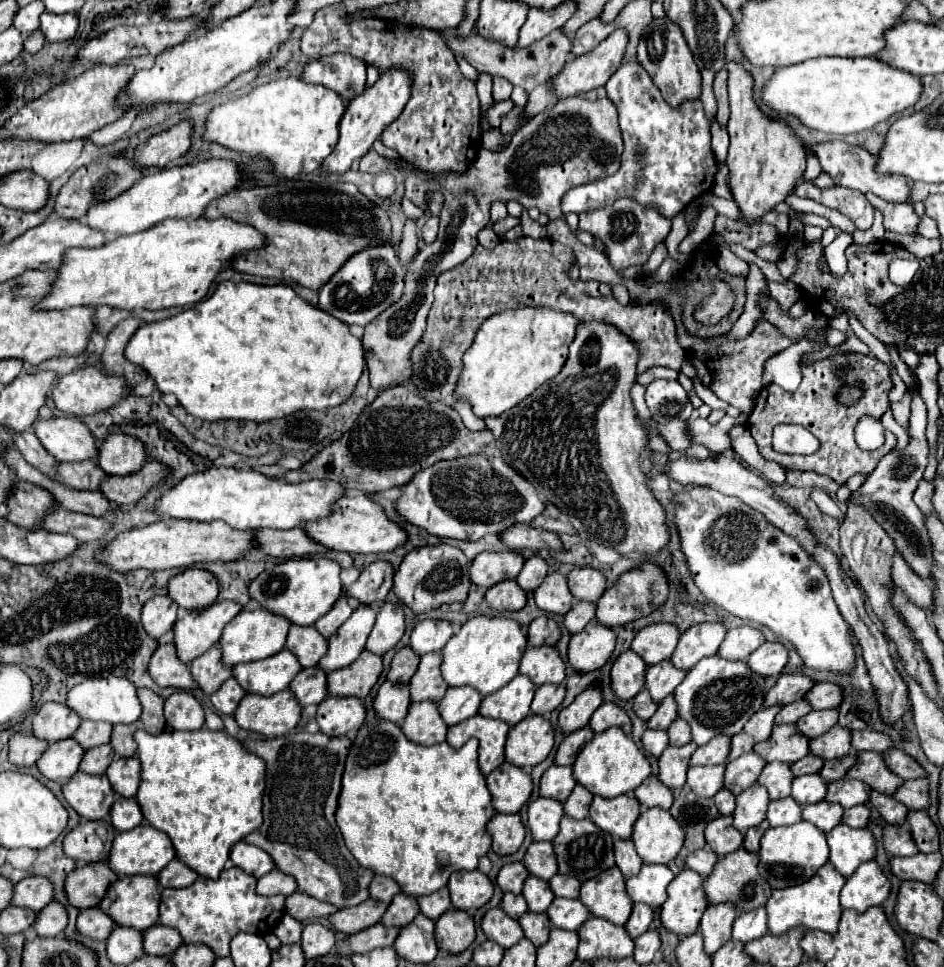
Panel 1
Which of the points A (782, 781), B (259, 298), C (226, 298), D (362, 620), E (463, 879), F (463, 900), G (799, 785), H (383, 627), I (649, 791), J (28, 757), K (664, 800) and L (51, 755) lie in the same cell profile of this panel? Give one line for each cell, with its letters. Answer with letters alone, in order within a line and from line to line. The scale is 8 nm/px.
A
B C
D
E F
G
H
I K
J
L

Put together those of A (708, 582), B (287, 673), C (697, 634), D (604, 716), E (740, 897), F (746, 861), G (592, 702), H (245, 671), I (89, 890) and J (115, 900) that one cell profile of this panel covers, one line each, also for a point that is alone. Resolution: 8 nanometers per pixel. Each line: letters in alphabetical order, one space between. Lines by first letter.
A
B H
C
D
E F
G
I
J

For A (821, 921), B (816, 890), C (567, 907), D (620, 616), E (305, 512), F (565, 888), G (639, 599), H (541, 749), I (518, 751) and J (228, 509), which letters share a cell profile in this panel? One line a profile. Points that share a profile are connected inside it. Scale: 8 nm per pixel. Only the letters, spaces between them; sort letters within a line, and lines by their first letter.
A B
C
D G
E J
F
H I

